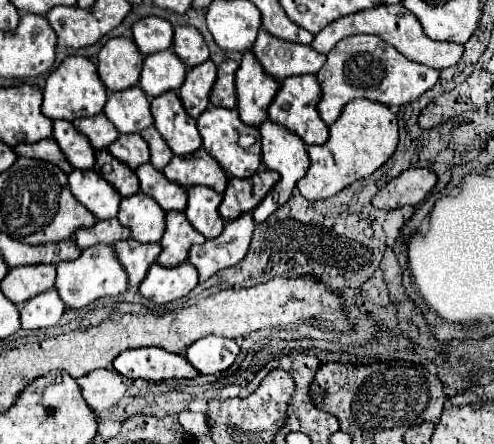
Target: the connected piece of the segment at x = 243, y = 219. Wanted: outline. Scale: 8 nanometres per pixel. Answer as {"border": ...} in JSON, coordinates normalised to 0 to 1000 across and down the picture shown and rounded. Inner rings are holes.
{"border":[[[496,480],[484,493],[460,502],[443,534],[423,538],[411,552],[395,552],[383,565],[383,592],[399,601],[407,637],[439,610],[460,606],[496,579],[512,534],[512,511],[512,484]]]}

